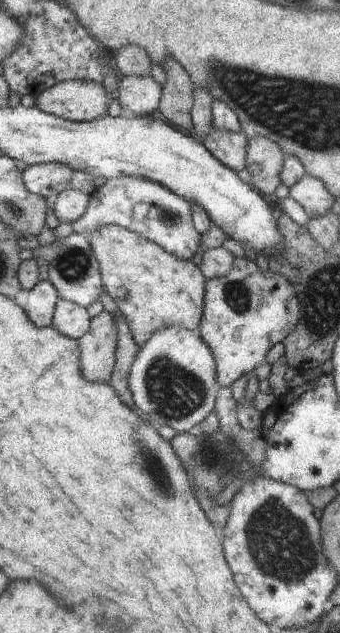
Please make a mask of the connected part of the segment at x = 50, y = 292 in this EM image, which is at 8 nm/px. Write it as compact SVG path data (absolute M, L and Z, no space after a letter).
M41 280L29 292L27 303L23 308L35 326L46 328L53 326L54 311L60 298L60 294L52 282Z

